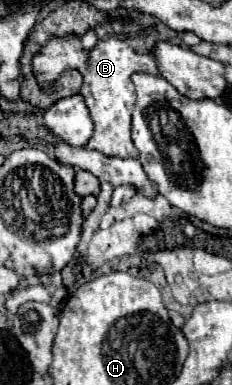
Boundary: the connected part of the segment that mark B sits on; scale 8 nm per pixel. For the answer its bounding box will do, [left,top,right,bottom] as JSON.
[32,35,160,159]

